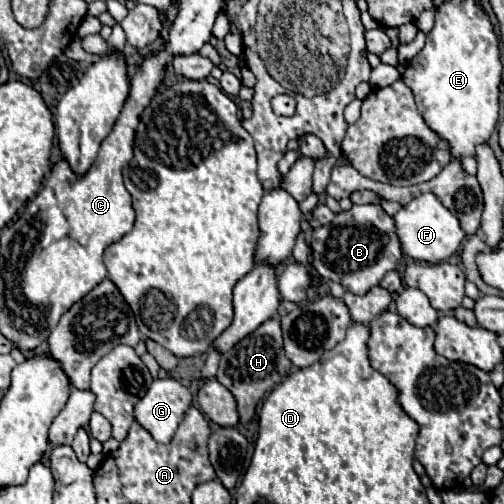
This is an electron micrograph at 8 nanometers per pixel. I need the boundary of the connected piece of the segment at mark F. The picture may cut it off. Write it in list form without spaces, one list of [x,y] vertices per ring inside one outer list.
[[[422,193],[420,197],[412,199],[394,215],[394,219],[396,219],[396,233],[400,235],[402,241],[402,251],[418,261],[428,263],[446,261],[450,255],[458,251],[460,243],[466,237],[466,231],[460,227],[458,217],[450,209],[446,209],[434,193]]]

